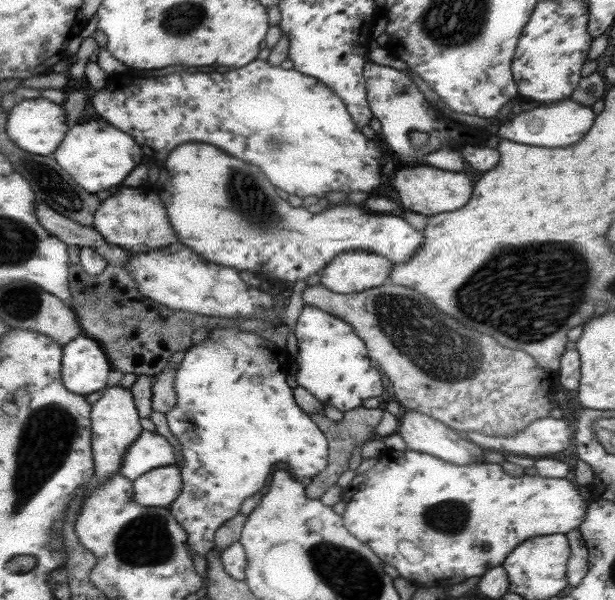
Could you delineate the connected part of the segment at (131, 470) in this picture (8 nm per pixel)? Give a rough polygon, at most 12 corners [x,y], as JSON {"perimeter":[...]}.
{"perimeter":[[143,430],[119,473],[135,481],[175,464],[175,451],[157,431]]}

